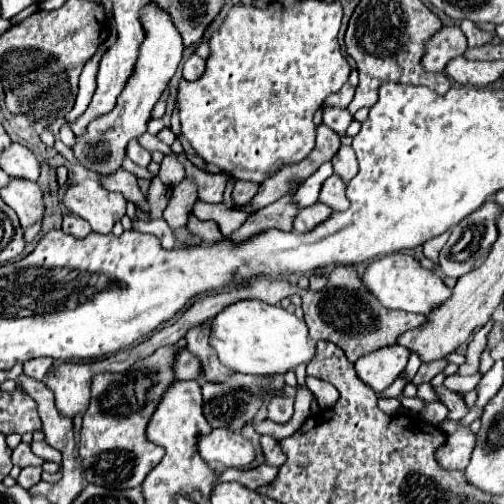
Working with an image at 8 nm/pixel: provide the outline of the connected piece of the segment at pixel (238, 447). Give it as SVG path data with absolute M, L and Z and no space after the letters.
M212 429L208 435L200 435L198 451L208 465L220 465L220 467L248 467L250 461L254 459L254 447L250 445L250 441L244 439L238 431L230 429Z

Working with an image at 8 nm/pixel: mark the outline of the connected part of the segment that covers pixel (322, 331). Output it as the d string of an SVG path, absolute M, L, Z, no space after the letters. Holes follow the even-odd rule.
M336 267L330 273L328 285L320 291L302 291L302 311L304 311L304 321L308 325L310 331L310 339L312 341L332 341L336 343L348 357L348 361L356 361L358 357L386 347L386 345L394 345L398 335L420 327L422 323L426 323L424 315L414 315L414 313L404 313L398 309L386 309L382 307L362 285L358 273L354 267ZM326 321L330 321L330 329L326 325Z

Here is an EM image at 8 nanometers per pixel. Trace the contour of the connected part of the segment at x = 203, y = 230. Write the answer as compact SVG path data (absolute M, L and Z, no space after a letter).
M194 215L188 217L186 229L188 229L192 235L200 237L204 243L214 243L214 241L220 241L220 239L222 239L222 237L220 237L222 233L220 233L220 229L218 229L218 225L216 225L214 221L200 221L200 219L196 219Z

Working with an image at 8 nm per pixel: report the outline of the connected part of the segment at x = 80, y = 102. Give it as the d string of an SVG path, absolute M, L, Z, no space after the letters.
M104 47L98 49L98 53L84 65L82 73L80 73L80 81L78 81L78 97L76 97L76 103L74 103L74 109L66 115L66 123L72 125L88 107L92 95L94 95L94 89L96 89L96 69L98 69L98 61L104 53Z

